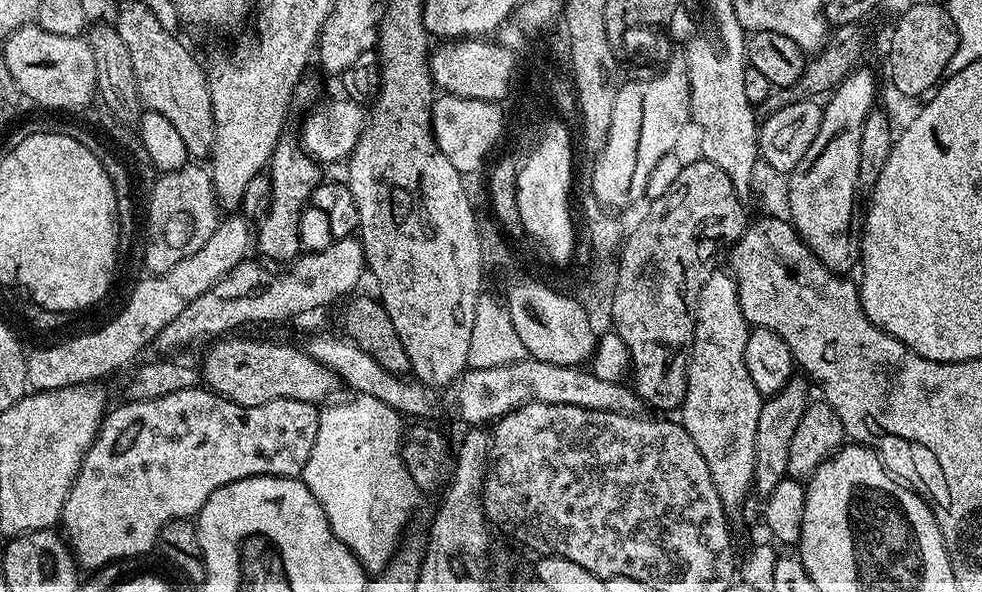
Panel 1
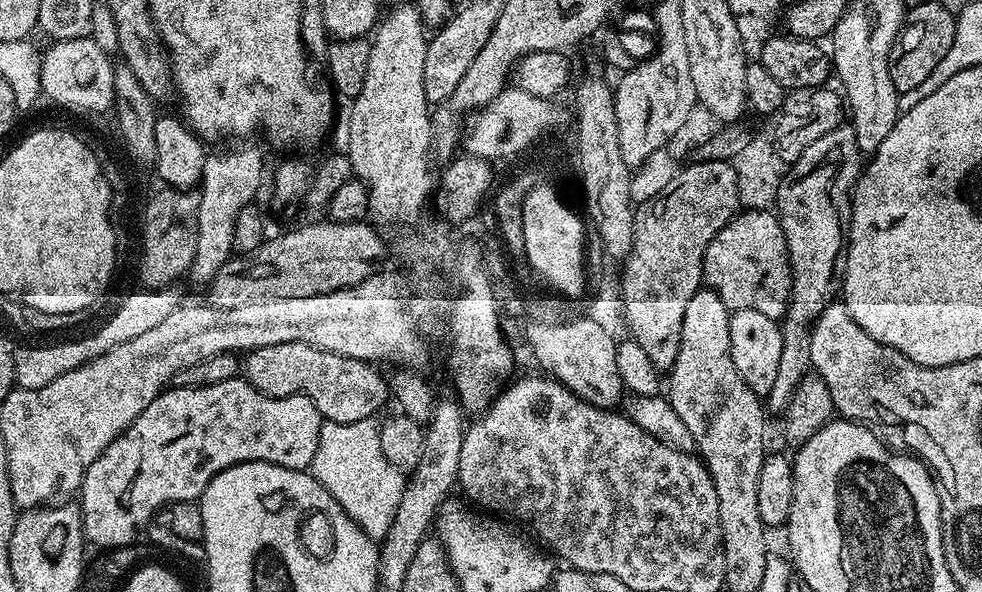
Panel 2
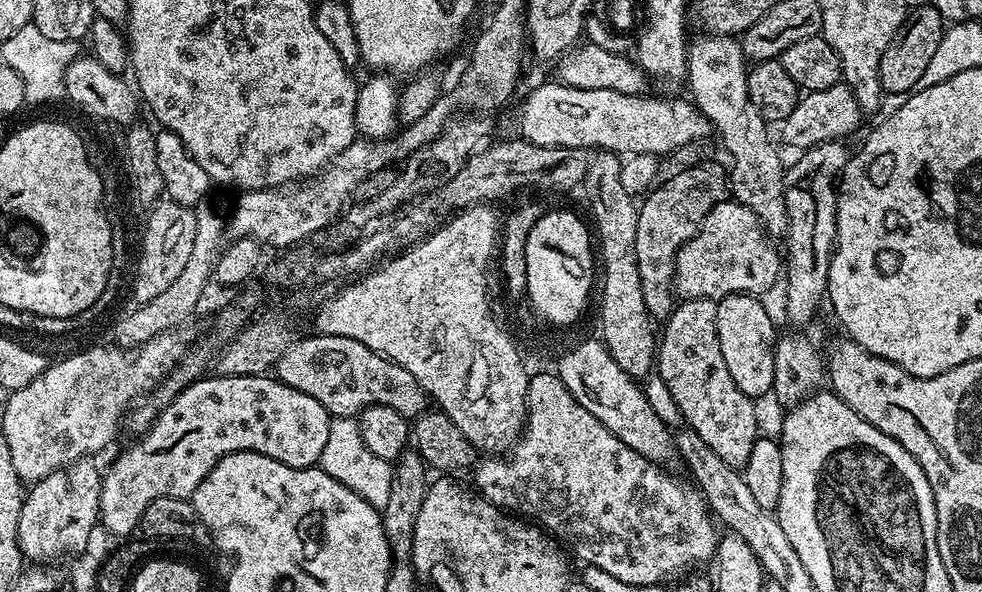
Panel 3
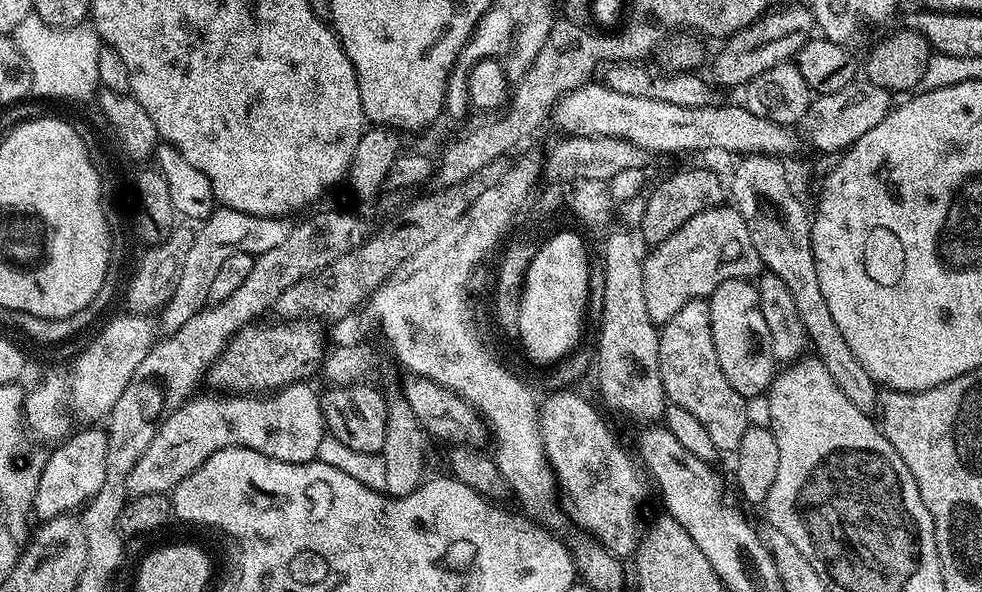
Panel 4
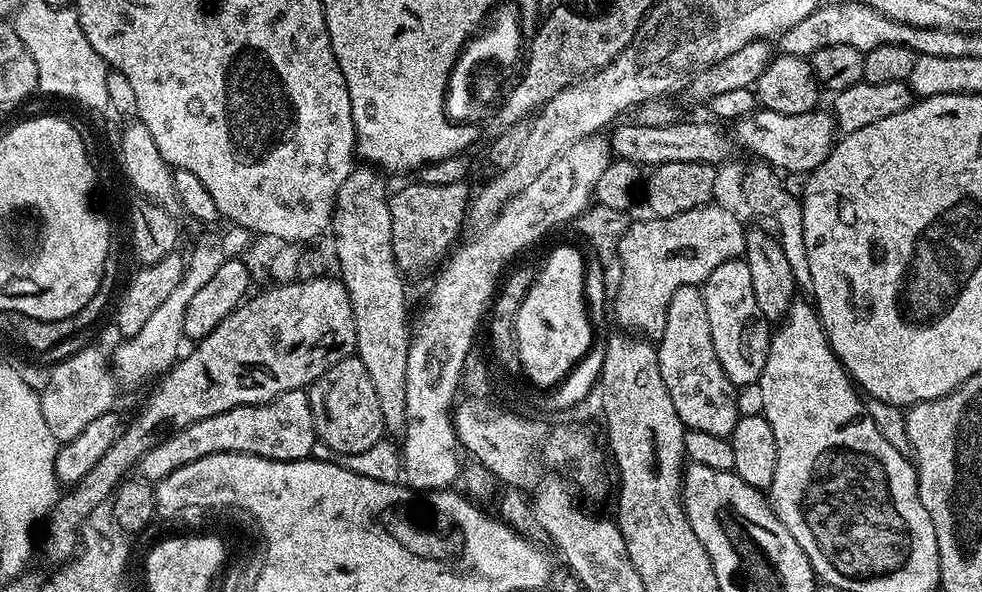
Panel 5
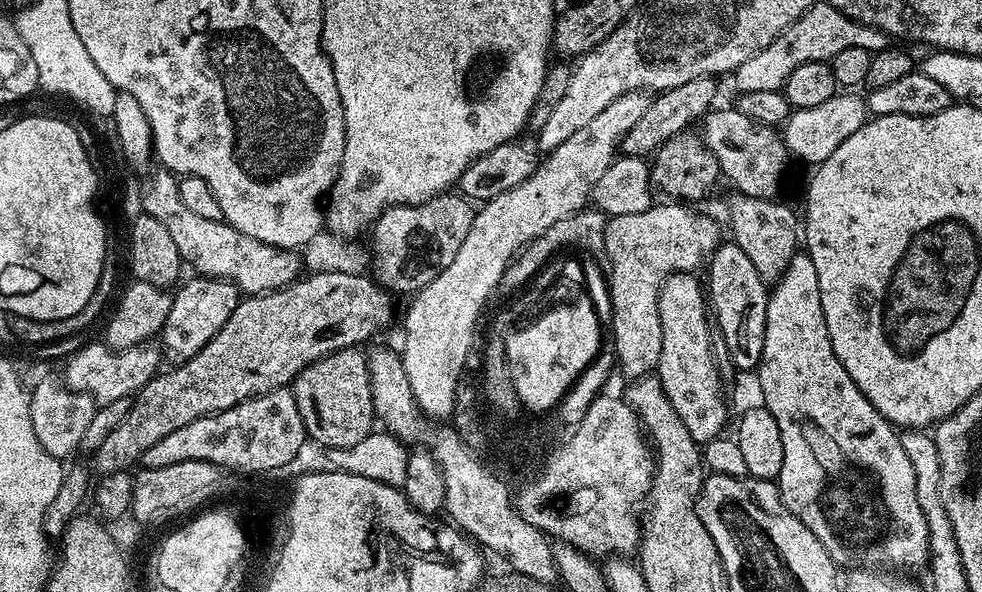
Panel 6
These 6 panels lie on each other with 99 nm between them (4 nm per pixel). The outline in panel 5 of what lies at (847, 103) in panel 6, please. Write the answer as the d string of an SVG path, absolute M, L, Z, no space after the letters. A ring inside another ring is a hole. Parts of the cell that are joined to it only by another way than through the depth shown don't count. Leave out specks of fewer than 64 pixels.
M757 110L750 116L735 121L736 136L763 163L781 173L813 172L819 164L826 162L832 153L832 145L838 139L838 124L831 111L815 110L804 114L778 114Z

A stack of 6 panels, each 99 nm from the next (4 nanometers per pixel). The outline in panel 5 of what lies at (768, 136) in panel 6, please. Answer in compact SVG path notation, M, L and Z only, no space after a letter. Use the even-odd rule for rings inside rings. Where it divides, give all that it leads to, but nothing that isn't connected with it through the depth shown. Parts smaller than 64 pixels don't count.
M696 120L693 124L673 122L661 125L659 128L639 122L624 123L617 123L611 129L612 136L610 135L613 157L621 160L629 160L641 166L655 166L666 162L694 162L695 160L699 164L720 166L728 156L728 136L720 129L723 127L716 122L711 122L712 124L707 124L704 120Z

